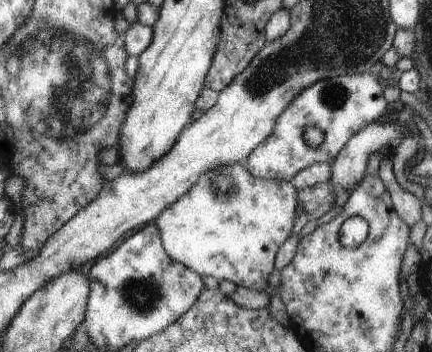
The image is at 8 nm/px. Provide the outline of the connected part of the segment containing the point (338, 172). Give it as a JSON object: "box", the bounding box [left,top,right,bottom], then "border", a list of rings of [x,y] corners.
{"box":[331,121,404,203],"border":[[[373,121],[367,127],[357,131],[341,151],[340,156],[331,165],[335,193],[338,203],[347,203],[361,181],[366,177],[367,161],[371,155],[388,148],[395,139],[403,137],[404,131],[398,131],[389,123]]]}

